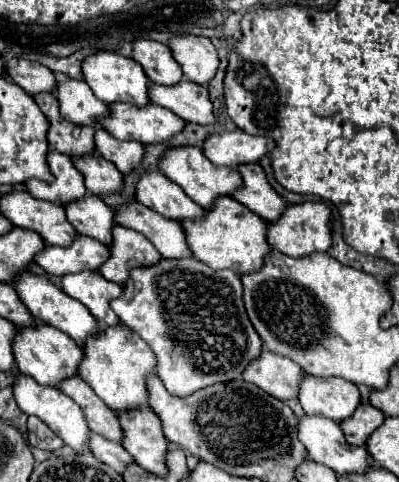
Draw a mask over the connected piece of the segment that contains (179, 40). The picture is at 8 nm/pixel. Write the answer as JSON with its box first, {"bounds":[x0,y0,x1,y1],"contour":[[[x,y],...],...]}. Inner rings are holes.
{"bounds":[166,36,218,86],"contour":[[[174,36],[166,44],[190,82],[206,86],[218,68],[218,54],[206,36]]]}

